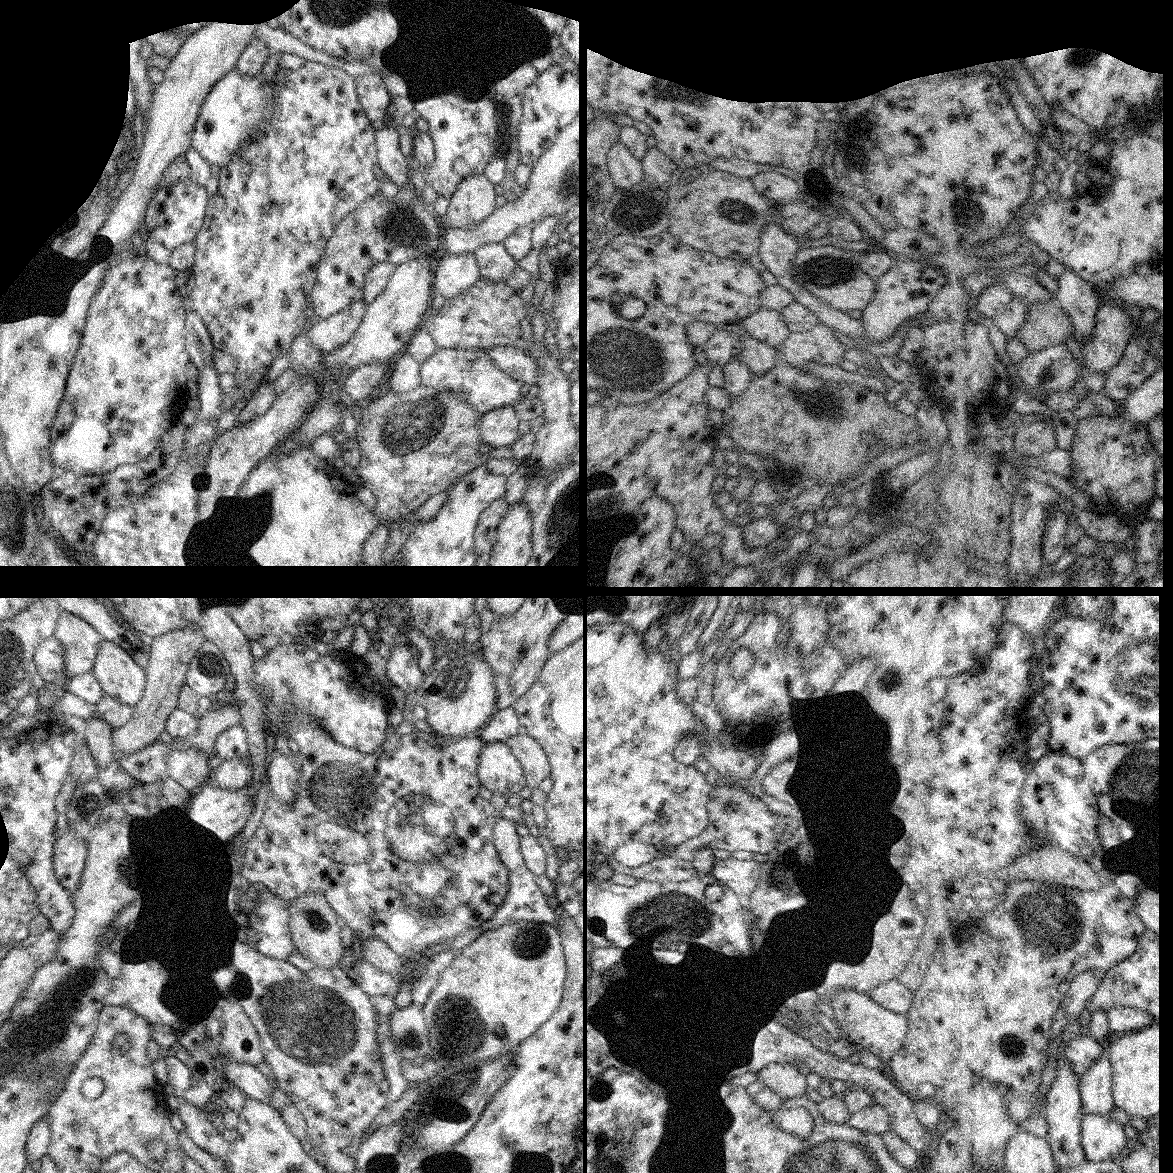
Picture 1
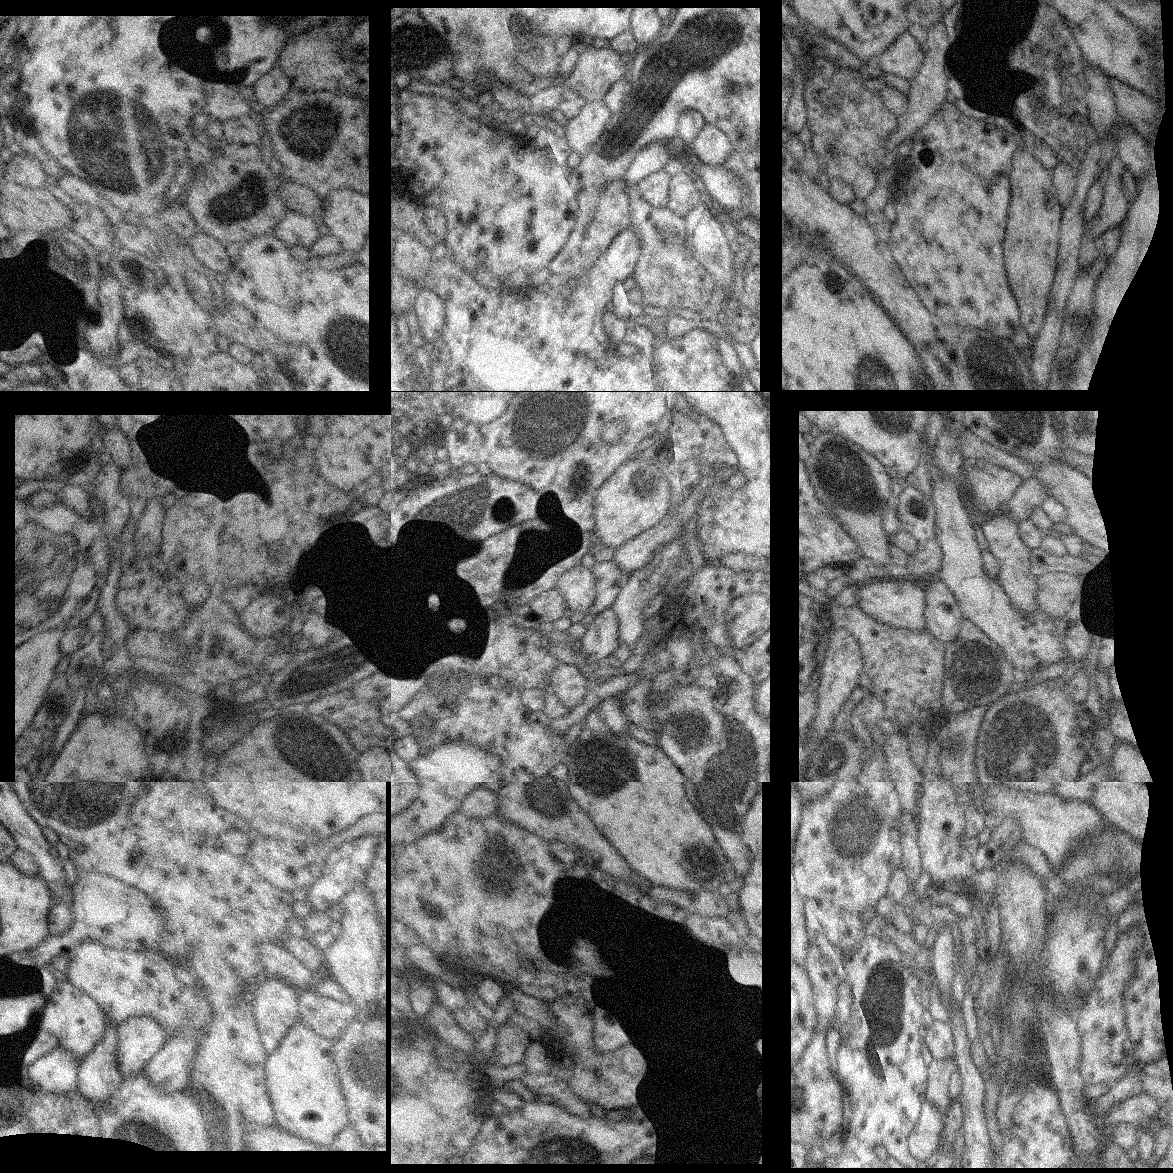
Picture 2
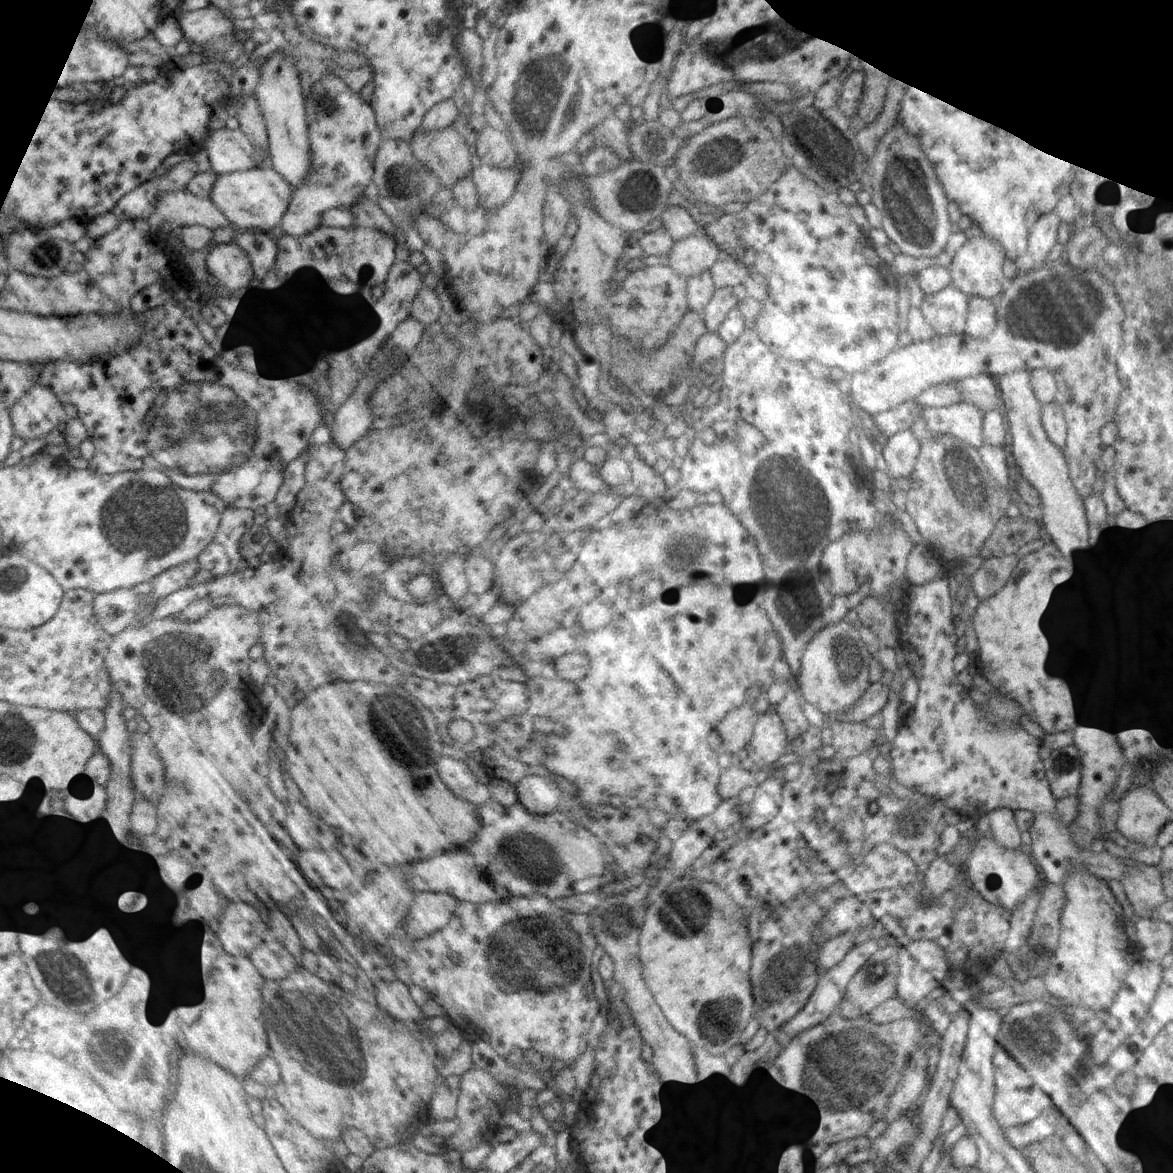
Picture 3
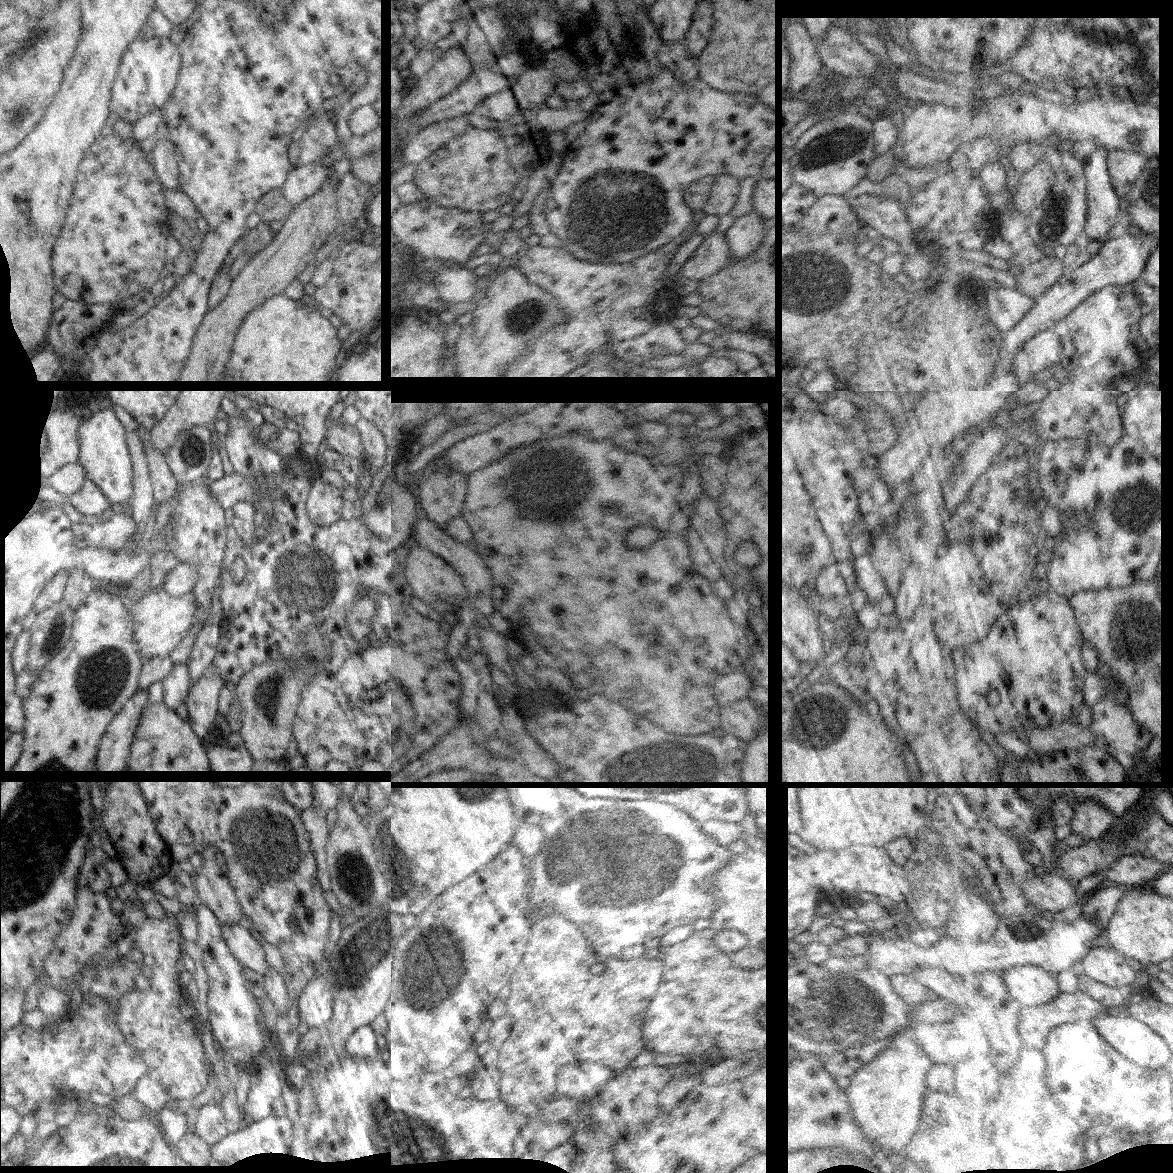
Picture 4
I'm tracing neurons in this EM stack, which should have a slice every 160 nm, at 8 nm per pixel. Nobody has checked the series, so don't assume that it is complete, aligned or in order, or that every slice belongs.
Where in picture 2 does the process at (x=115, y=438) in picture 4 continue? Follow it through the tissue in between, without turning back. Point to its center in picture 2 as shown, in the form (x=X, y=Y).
(x=1018, y=582)

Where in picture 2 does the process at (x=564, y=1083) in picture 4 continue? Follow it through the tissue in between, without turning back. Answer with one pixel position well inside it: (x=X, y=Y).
(x=612, y=1031)

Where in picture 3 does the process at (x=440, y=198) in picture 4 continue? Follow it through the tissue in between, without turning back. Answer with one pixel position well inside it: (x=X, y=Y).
(x=981, y=393)

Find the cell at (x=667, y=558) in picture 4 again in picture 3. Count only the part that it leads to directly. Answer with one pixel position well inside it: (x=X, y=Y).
(x=641, y=722)

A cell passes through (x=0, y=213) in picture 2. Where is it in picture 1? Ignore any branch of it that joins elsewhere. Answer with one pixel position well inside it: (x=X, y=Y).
(x=1046, y=325)

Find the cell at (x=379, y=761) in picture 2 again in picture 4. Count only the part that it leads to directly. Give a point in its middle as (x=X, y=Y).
(x=742, y=720)

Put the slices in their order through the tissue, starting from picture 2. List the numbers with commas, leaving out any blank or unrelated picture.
2, 3, 1, 4

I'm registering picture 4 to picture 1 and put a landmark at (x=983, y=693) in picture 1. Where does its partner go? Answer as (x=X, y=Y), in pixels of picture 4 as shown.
(x=988, y=511)

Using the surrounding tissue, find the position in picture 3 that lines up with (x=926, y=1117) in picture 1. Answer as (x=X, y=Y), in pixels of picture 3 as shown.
(x=241, y=910)

